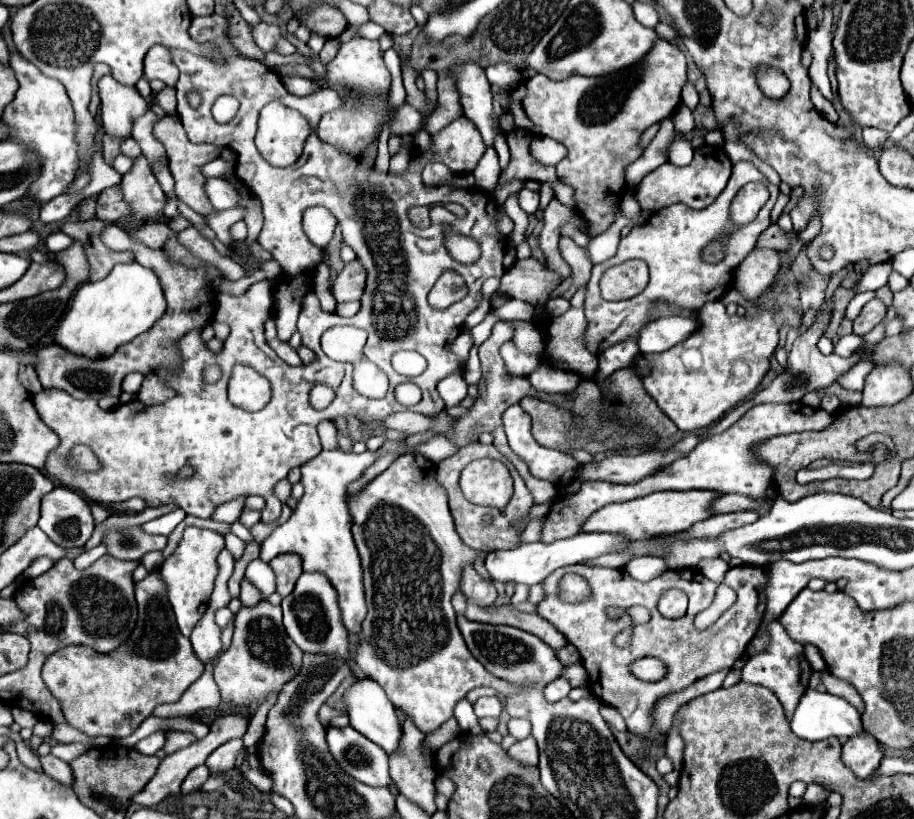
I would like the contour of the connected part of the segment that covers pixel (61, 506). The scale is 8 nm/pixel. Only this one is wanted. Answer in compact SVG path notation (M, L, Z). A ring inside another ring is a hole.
M56 486L42 498L38 528L64 548L80 548L94 532L94 518L78 492Z

